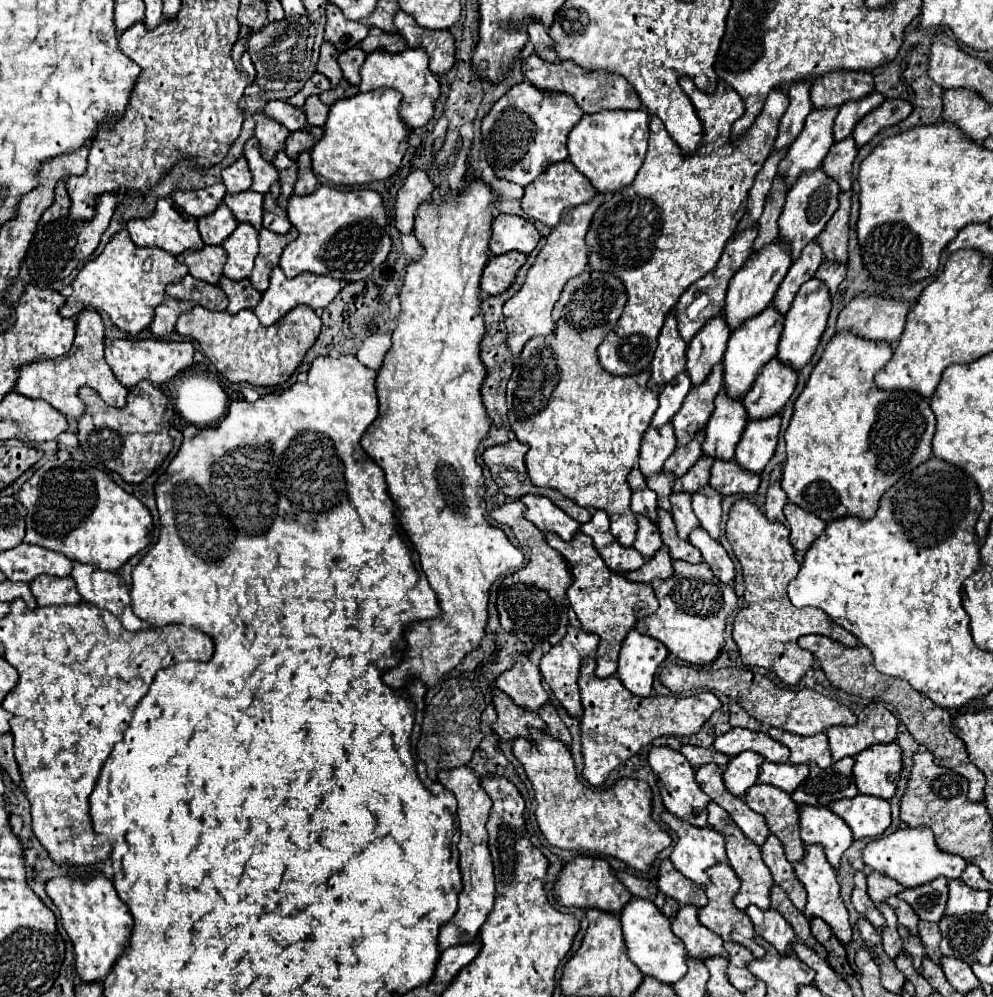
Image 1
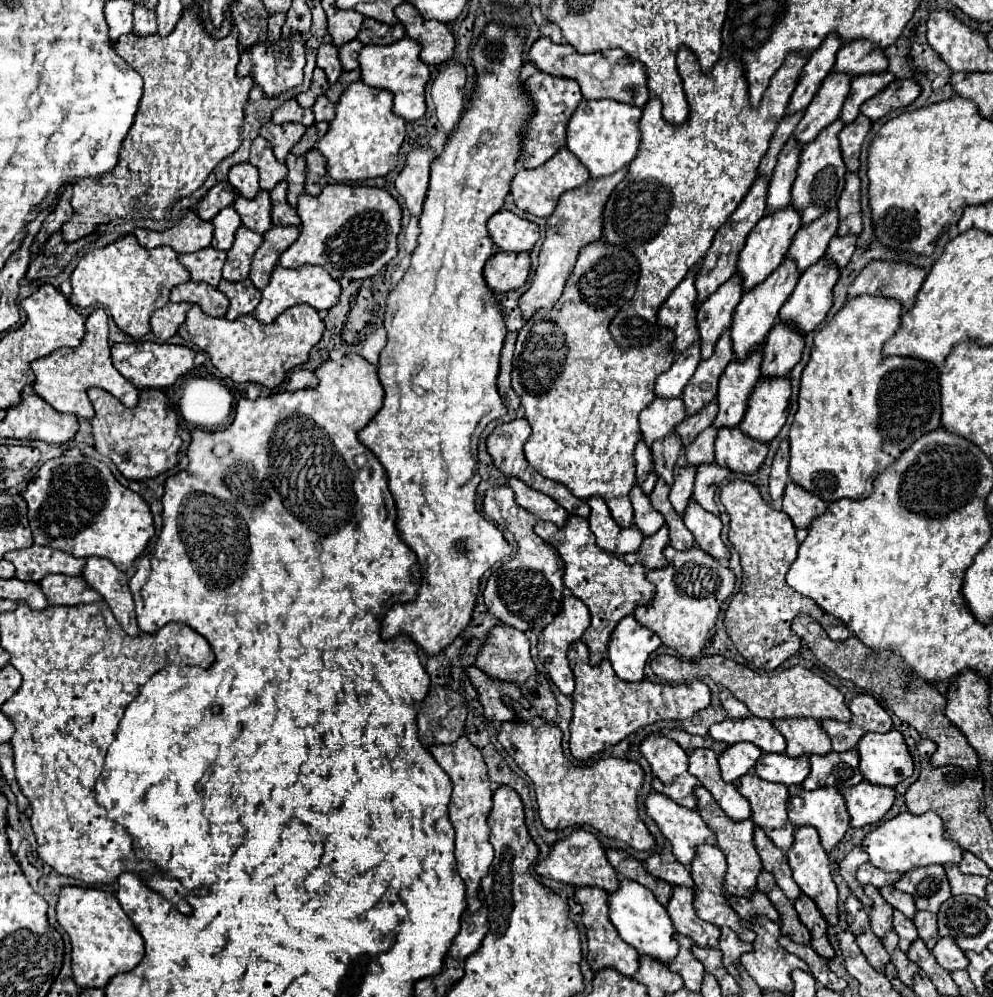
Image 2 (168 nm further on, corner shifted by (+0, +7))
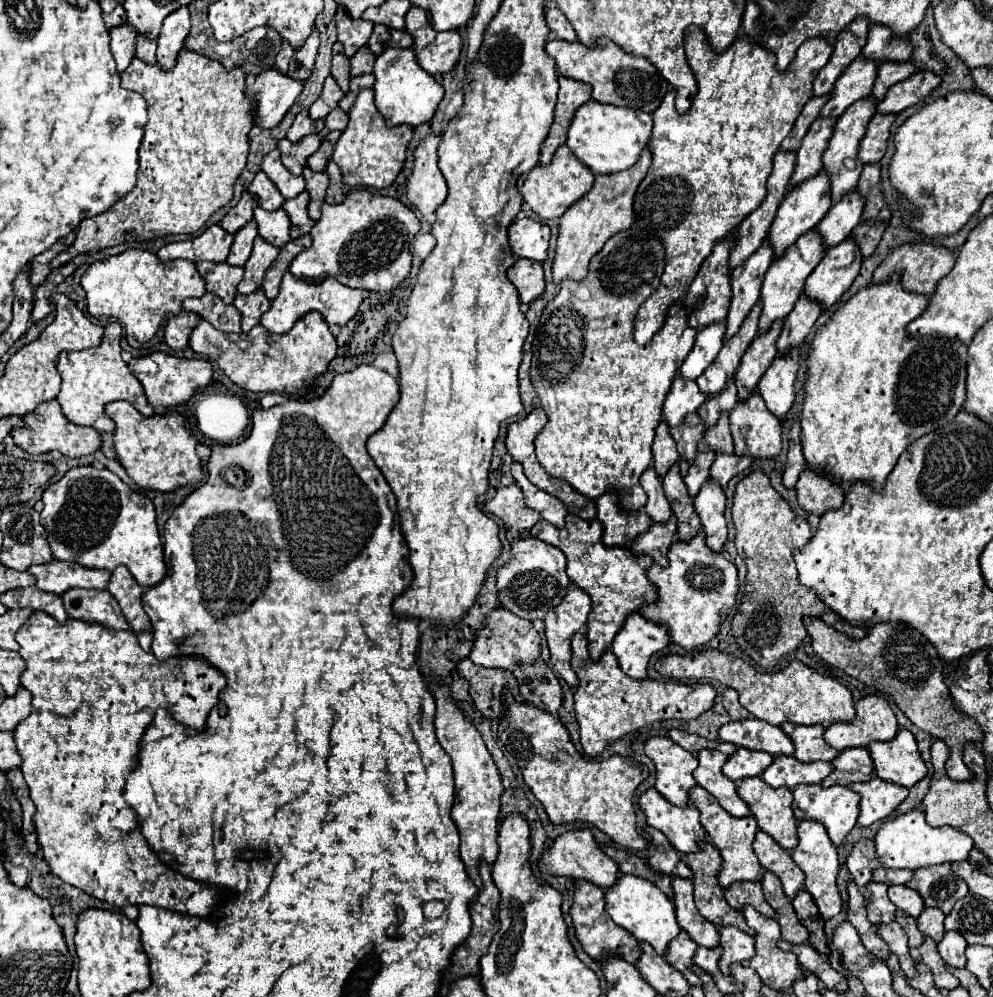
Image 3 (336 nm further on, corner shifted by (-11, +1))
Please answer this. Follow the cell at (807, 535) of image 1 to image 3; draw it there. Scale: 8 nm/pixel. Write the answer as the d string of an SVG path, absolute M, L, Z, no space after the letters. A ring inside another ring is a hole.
M804 469L796 483L798 503L808 513L824 513L828 509L838 509L844 501L842 485L832 485L828 477L820 477L814 469Z

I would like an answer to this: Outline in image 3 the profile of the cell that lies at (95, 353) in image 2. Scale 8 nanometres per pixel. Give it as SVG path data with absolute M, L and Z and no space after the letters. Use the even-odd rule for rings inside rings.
M110 323L104 329L104 339L98 347L62 352L62 355L58 356L58 371L62 375L62 389L58 395L58 403L62 407L64 417L70 423L88 425L88 427L94 427L96 431L114 433L116 425L110 423L108 415L104 413L104 407L118 399L124 399L130 405L134 405L144 417L154 415L154 409L148 405L148 401L144 397L144 389L142 389L140 381L136 381L136 377L130 373L128 365L120 357L120 353L122 353L120 335L122 335L122 327L118 323Z

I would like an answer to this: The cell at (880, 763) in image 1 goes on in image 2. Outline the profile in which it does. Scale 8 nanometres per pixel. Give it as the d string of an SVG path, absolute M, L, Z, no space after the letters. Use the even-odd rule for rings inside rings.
M895 729L887 733L867 733L859 745L859 771L865 781L873 785L895 787L913 773L913 759L903 741L903 735Z

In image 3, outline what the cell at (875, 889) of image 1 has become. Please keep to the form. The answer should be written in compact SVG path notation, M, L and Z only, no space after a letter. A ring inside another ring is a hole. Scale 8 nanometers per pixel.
M878 867L872 875L872 881L880 881L880 883L886 883L886 885L904 885L908 883L912 877L912 871L906 871L906 869L884 869L884 867Z

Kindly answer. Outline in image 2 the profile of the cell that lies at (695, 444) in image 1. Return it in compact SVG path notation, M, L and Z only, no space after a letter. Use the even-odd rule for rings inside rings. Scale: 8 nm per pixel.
M711 401L711 403L709 403L705 409L701 409L697 415L687 417L683 423L679 423L679 425L675 427L675 433L681 437L681 445L683 445L683 447L689 447L701 431L705 431L707 427L711 427L715 415L717 415L717 403Z

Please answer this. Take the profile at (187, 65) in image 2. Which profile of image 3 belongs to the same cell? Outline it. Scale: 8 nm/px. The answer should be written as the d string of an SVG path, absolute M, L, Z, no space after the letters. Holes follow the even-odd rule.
M182 49L180 55L178 55L178 61L176 61L176 67L174 67L172 71L162 71L158 65L146 65L144 61L134 59L134 61L130 63L130 67L120 75L120 85L124 85L124 89L130 89L130 91L140 93L140 95L146 99L146 105L148 105L148 123L144 125L144 137L142 137L142 145L140 145L138 183L136 183L136 187L134 187L122 201L118 201L112 209L108 209L106 213L100 213L100 215L96 215L96 217L92 217L92 219L84 219L84 221L80 223L80 229L76 231L74 243L72 243L66 251L62 251L60 255L56 255L56 259L52 259L52 269L66 265L68 261L72 261L72 259L74 259L76 255L80 255L80 253L100 251L100 249L114 247L114 245L120 245L120 243L126 243L126 241L154 239L154 237L178 235L178 233L196 233L196 231L210 219L212 213L216 213L220 207L224 207L224 205L228 205L228 203L232 201L234 183L236 183L236 179L240 177L240 173L244 171L246 155L248 155L248 131L252 129L252 101L244 95L244 71L242 71L240 67L236 67L234 71L226 71L220 61L214 61L214 59L208 59L208 57L204 57L204 55L198 55L198 53L192 53L192 51Z

